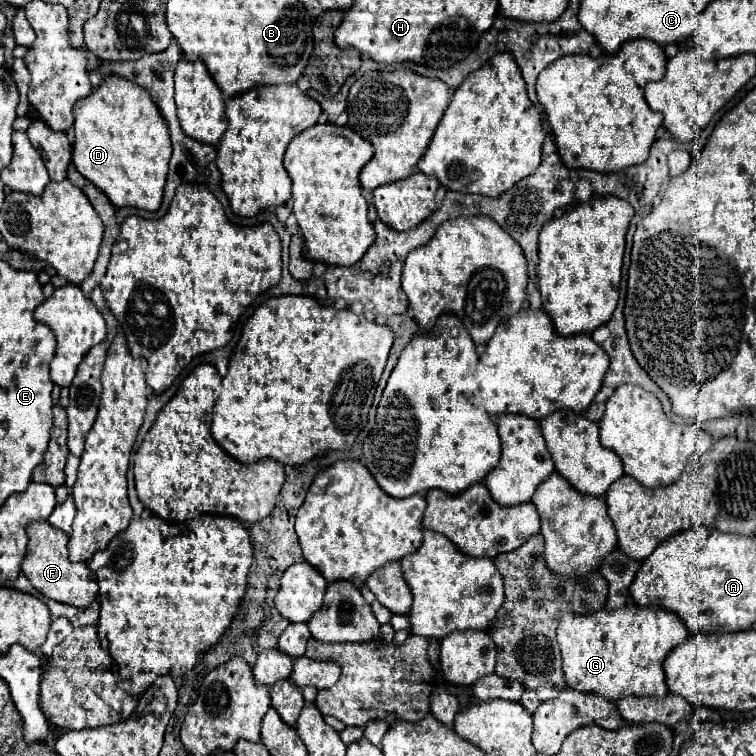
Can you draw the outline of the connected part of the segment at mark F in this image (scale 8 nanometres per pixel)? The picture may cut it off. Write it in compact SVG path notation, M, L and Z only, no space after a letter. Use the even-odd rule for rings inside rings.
M36 521L28 527L28 551L22 561L22 573L44 597L62 601L74 607L88 607L98 597L98 581L86 563L72 563L68 559L68 535L48 521Z

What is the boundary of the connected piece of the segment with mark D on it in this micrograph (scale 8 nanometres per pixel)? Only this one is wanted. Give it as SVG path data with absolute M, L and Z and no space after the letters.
M106 77L104 83L92 91L86 99L78 101L74 107L74 147L72 147L72 163L82 177L92 181L98 189L102 189L112 205L116 207L136 207L144 211L158 211L164 195L164 183L168 175L168 163L172 155L172 143L168 135L168 127L158 107L150 99L148 91L142 87L120 79Z

